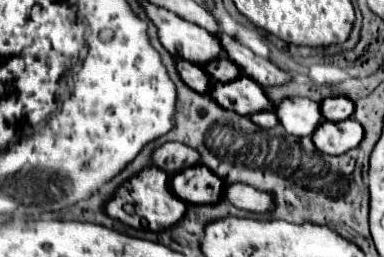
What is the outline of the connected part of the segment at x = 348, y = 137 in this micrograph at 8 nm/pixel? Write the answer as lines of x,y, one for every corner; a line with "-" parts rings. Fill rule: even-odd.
348,118
342,122
324,120
318,126
318,130
314,132
312,140
318,146
318,150
322,150
324,154
340,156
340,154
356,148
362,142
362,136
364,136
362,126
356,120

